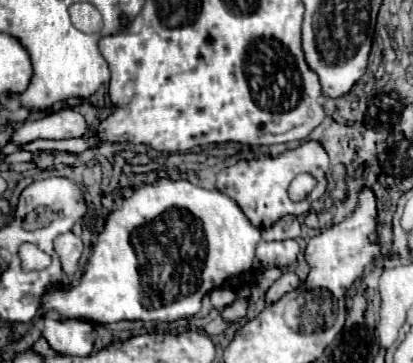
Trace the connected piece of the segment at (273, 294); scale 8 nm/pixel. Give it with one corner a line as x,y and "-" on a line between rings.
285,271
285,273
267,289
265,301
271,305
271,303
279,301
285,293
289,293
289,291
293,291
293,289
297,289
297,287
299,287
299,277
297,277
293,271

